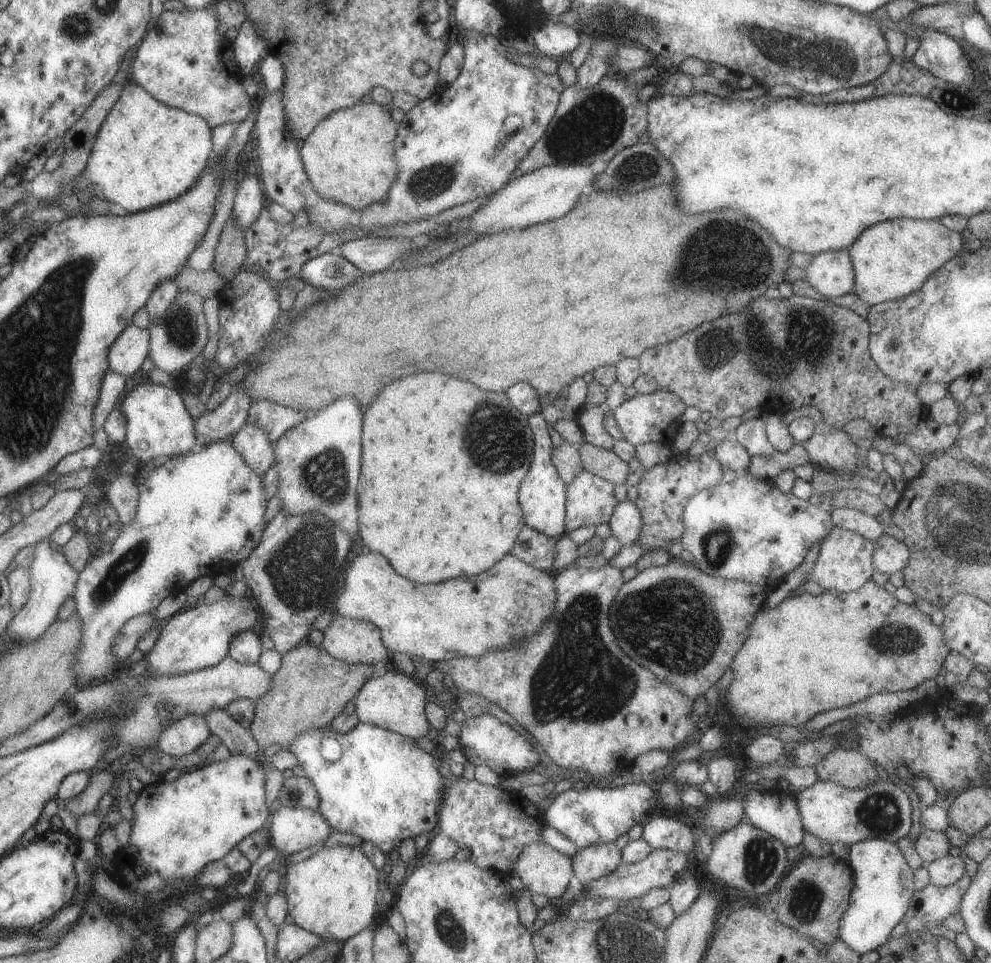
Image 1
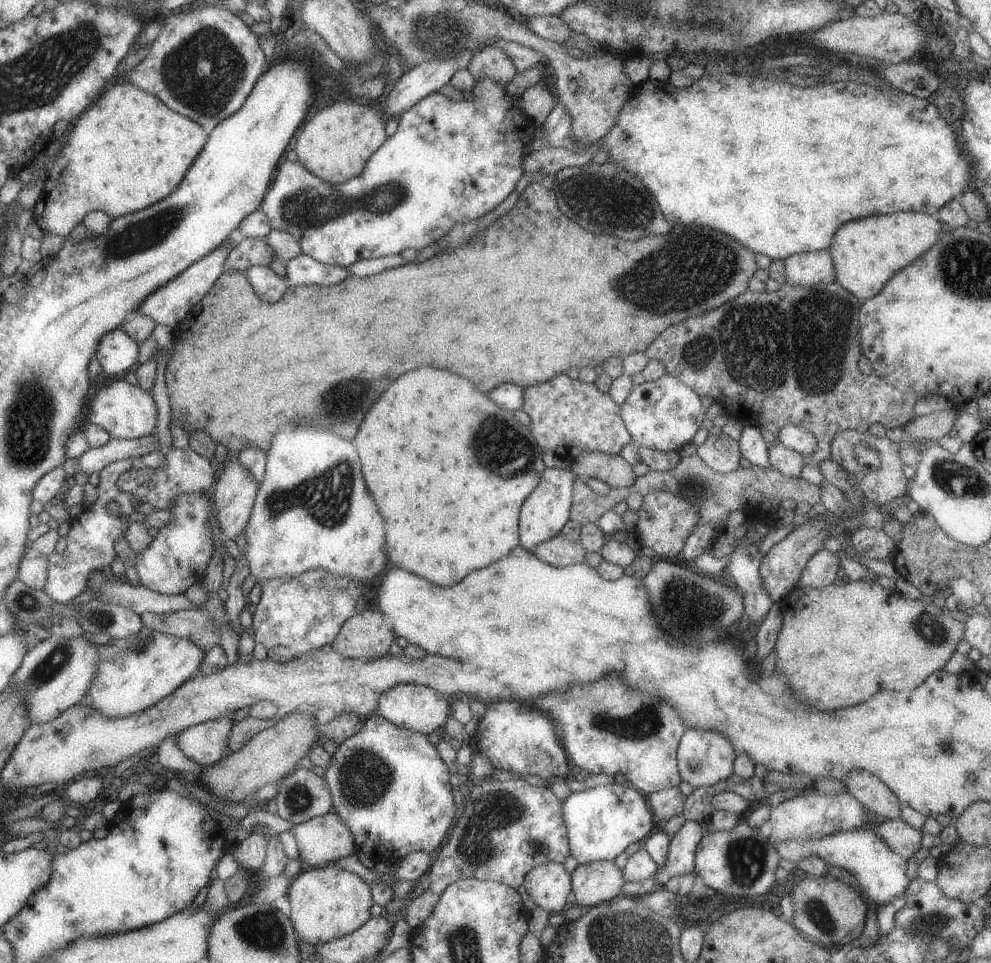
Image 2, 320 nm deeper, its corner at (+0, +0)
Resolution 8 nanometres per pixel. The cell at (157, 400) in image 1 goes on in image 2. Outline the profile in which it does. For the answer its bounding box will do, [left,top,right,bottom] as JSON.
[85,380,156,439]

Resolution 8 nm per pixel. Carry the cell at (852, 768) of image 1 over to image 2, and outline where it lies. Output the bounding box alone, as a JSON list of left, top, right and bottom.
[843,770,900,819]

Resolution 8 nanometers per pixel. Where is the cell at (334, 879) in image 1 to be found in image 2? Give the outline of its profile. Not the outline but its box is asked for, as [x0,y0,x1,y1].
[285,864,372,947]

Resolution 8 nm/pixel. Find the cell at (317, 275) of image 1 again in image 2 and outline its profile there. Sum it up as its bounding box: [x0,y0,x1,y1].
[284,253,348,286]

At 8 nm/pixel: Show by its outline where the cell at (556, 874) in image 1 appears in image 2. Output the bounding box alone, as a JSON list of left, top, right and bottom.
[522,863,571,914]

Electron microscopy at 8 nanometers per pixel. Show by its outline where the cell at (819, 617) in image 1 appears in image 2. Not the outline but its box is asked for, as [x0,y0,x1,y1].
[773,579,964,710]

